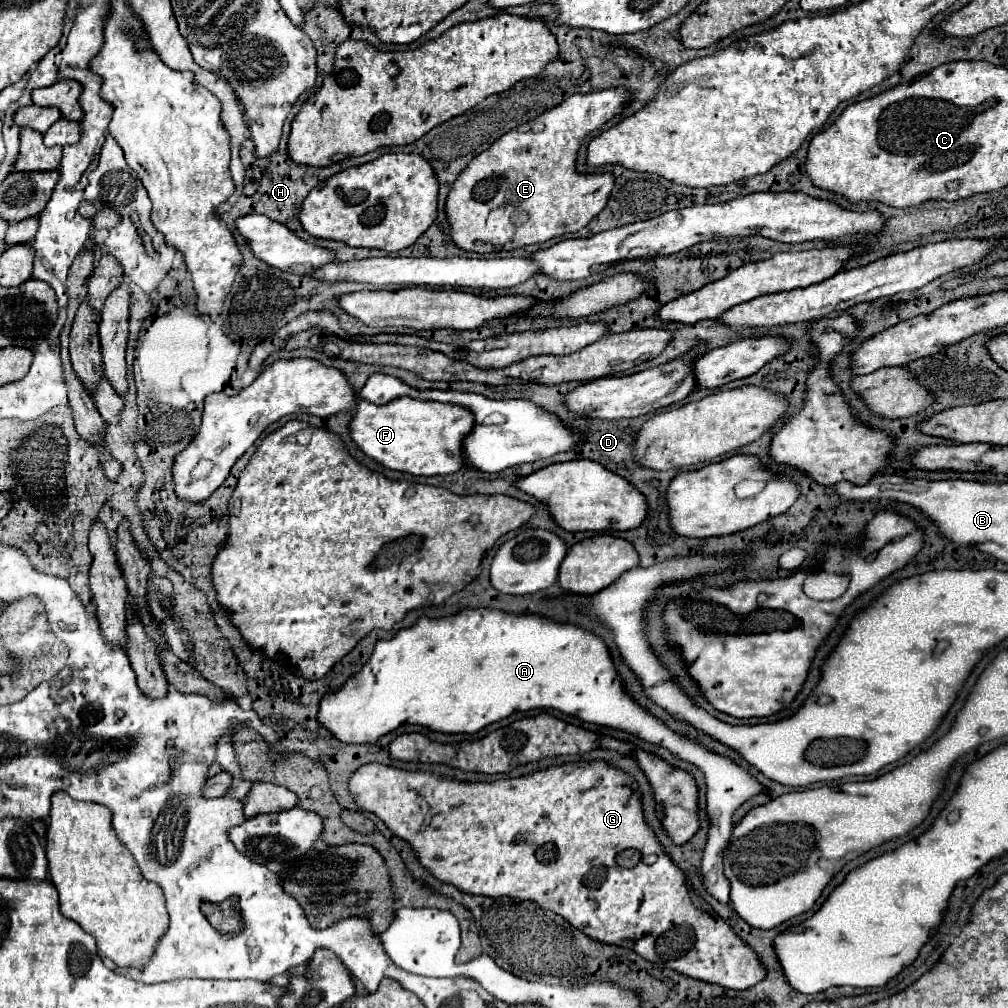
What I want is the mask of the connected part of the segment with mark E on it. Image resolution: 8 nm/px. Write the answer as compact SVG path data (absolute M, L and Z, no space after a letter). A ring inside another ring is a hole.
M610 88L610 90L604 90L604 92L590 92L590 94L584 94L584 96L572 94L572 96L566 98L562 104L558 104L556 108L546 110L546 112L544 112L542 116L538 116L536 120L532 120L532 122L528 122L528 124L524 124L524 126L518 126L518 128L506 132L506 134L500 136L486 152L478 154L478 156L472 160L472 164L468 164L466 172L456 178L452 190L450 190L448 198L446 198L446 208L444 208L444 210L446 210L448 224L450 224L450 238L452 238L452 242L454 242L458 248L466 250L466 252L488 254L488 252L516 250L516 248L524 248L524 246L530 246L530 244L542 244L542 242L546 242L546 240L550 240L550 238L556 238L556 236L562 236L562 234L568 234L568 232L576 232L576 230L584 228L584 226L606 206L608 196L610 196L610 190L612 190L612 186L614 186L614 176L612 176L612 174L590 174L590 176L578 174L578 172L576 172L576 152L578 152L580 142L584 140L584 136L590 134L592 130L600 128L602 124L606 124L606 122L608 122L610 118L614 118L616 114L620 114L630 96L632 96L632 94L626 92L624 88Z

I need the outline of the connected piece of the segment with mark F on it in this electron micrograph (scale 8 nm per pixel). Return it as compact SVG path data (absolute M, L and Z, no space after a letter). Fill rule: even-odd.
M404 396L384 406L360 400L348 430L354 444L384 468L402 470L412 476L438 476L458 472L464 466L462 440L472 424L474 418L466 408Z

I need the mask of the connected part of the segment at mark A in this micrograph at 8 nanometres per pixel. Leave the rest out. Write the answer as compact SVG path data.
M464 610L454 616L430 620L420 618L412 628L396 632L390 640L378 640L372 656L340 690L326 694L318 708L318 724L344 744L372 744L402 724L418 724L442 734L476 734L484 726L508 718L512 712L528 712L536 708L554 708L576 716L582 722L614 728L638 736L644 742L670 750L676 758L694 764L706 780L706 814L710 818L706 846L700 864L704 888L722 904L728 902L730 884L722 874L722 850L732 834L732 814L750 796L762 790L760 784L732 760L708 752L700 744L686 740L666 728L664 722L644 712L622 688L606 644L572 624L556 624L542 616L506 614L502 610Z

